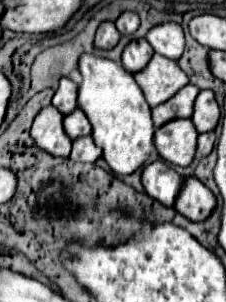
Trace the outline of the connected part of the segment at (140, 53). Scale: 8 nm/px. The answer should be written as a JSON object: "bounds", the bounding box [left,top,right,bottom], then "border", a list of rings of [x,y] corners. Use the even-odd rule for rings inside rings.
{"bounds":[123,40,153,72],"border":[[[131,40],[123,50],[123,66],[129,72],[139,72],[145,68],[149,58],[153,56],[153,48],[147,40]]]}

